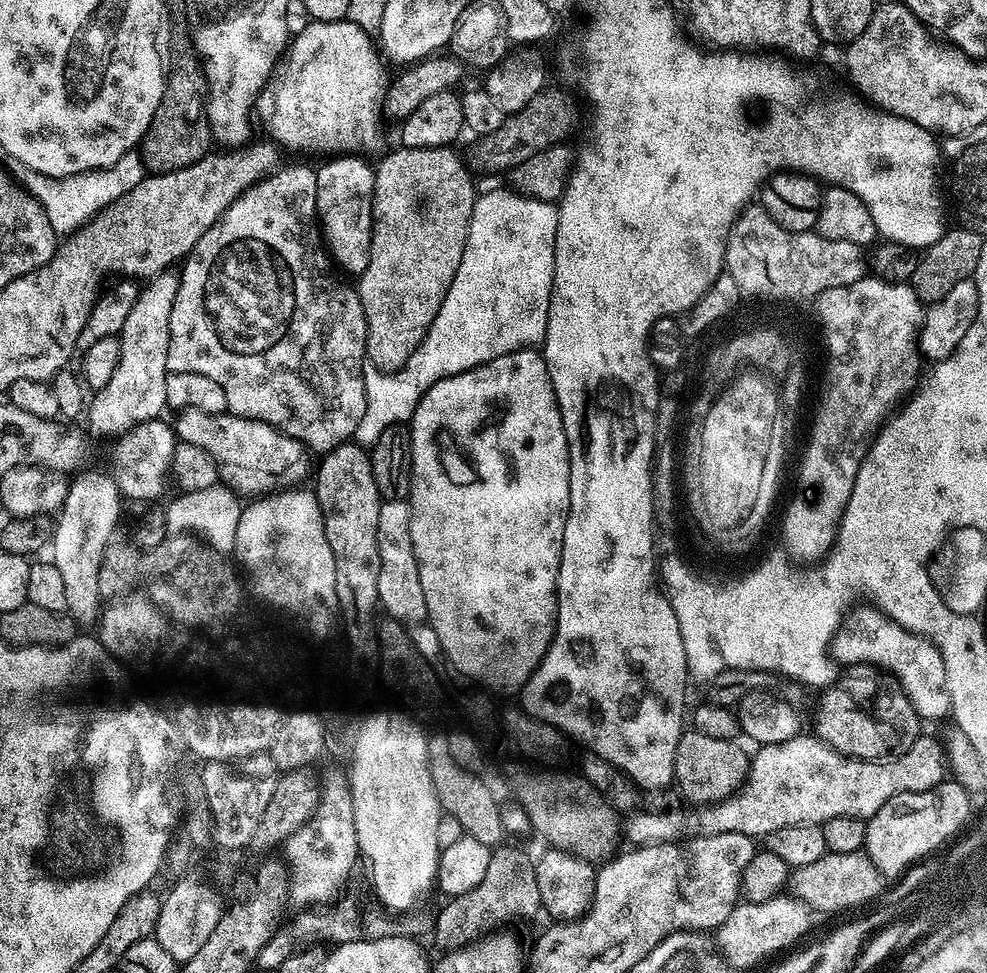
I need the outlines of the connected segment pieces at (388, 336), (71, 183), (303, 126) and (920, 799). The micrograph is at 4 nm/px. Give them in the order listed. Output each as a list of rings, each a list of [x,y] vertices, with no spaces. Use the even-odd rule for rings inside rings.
[[[397,147],[397,152],[392,152],[389,156],[384,156],[380,160],[380,165],[375,165],[374,171],[374,194],[372,195],[372,245],[370,246],[370,266],[366,266],[366,270],[358,278],[358,291],[360,293],[360,301],[364,307],[366,314],[366,326],[368,327],[368,350],[367,359],[372,363],[379,372],[399,372],[400,369],[407,366],[408,359],[415,354],[424,343],[424,339],[428,336],[430,326],[434,322],[434,318],[438,314],[438,310],[442,306],[442,302],[446,298],[448,288],[452,285],[454,274],[458,274],[458,266],[462,262],[462,250],[466,246],[466,238],[468,237],[468,223],[472,217],[474,210],[474,202],[478,195],[478,189],[472,185],[473,177],[465,171],[465,163],[452,153],[451,147],[442,148],[406,148]]]
[[[133,150],[118,158],[118,162],[114,162],[108,168],[94,168],[89,172],[78,172],[73,176],[45,179],[38,196],[48,210],[48,217],[57,237],[67,238],[105,205],[122,198],[122,194],[134,190],[134,186],[138,186],[138,182],[142,182],[145,175],[144,161],[141,160],[139,151]]]
[[[337,18],[334,20],[312,20],[309,22],[309,24],[306,26],[304,30],[302,30],[301,33],[298,33],[296,35],[293,35],[291,37],[290,43],[286,49],[286,55],[281,59],[275,73],[274,73],[274,88],[276,84],[276,93],[272,96],[272,136],[271,139],[275,141],[277,145],[281,149],[289,148],[292,152],[332,152],[328,154],[368,154],[364,152],[372,152],[375,150],[376,147],[380,144],[380,123],[384,120],[384,114],[386,116],[386,105],[389,103],[389,97],[390,97],[390,81],[388,82],[388,72],[386,69],[384,69],[384,64],[382,61],[380,61],[381,53],[378,51],[376,53],[376,48],[374,45],[372,45],[372,40],[370,37],[367,36],[365,29],[361,27],[361,25],[358,25],[355,23],[355,21],[347,19],[347,18]]]
[[[951,778],[929,792],[898,794],[890,798],[882,810],[867,817],[864,847],[870,847],[872,856],[884,872],[899,871],[908,861],[920,862],[947,845],[969,823],[968,800],[970,793]]]

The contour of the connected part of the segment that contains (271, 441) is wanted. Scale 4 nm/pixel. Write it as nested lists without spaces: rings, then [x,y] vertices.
[[[183,409],[174,421],[175,435],[185,444],[202,449],[216,464],[216,475],[237,497],[259,498],[277,490],[288,490],[299,480],[309,479],[308,464],[304,461],[305,445],[269,424],[247,420],[231,414],[206,414]]]

